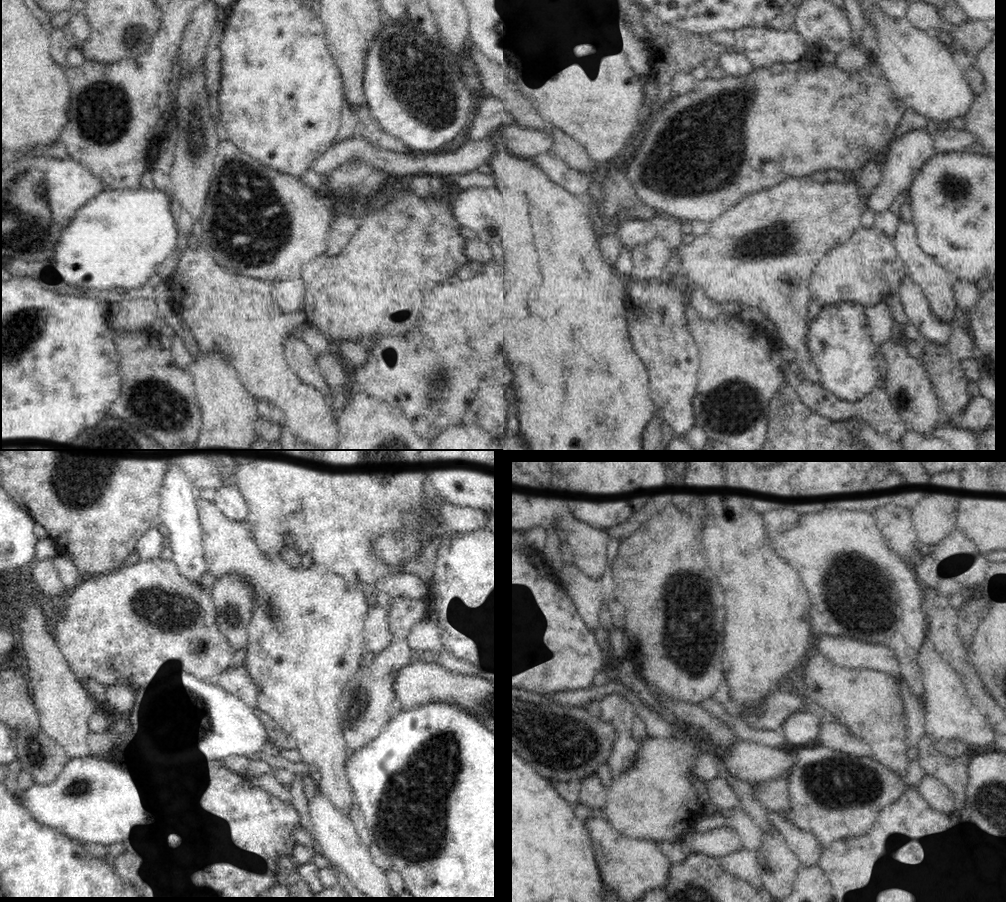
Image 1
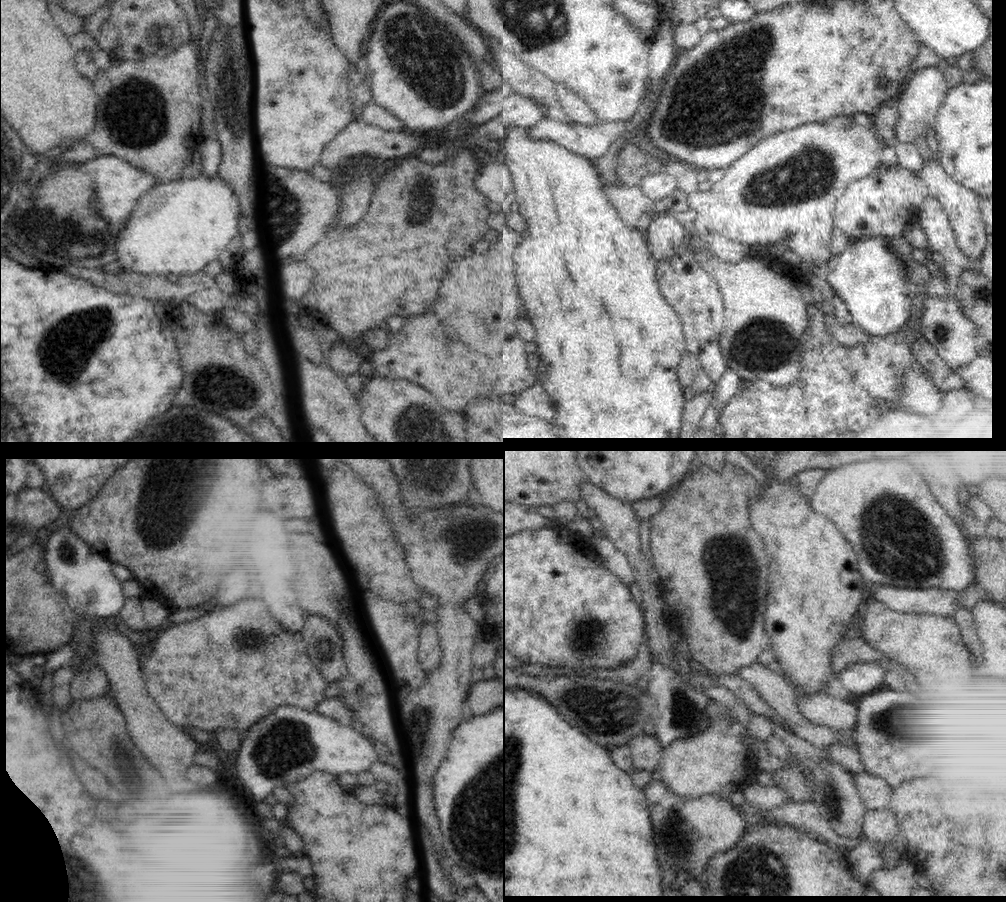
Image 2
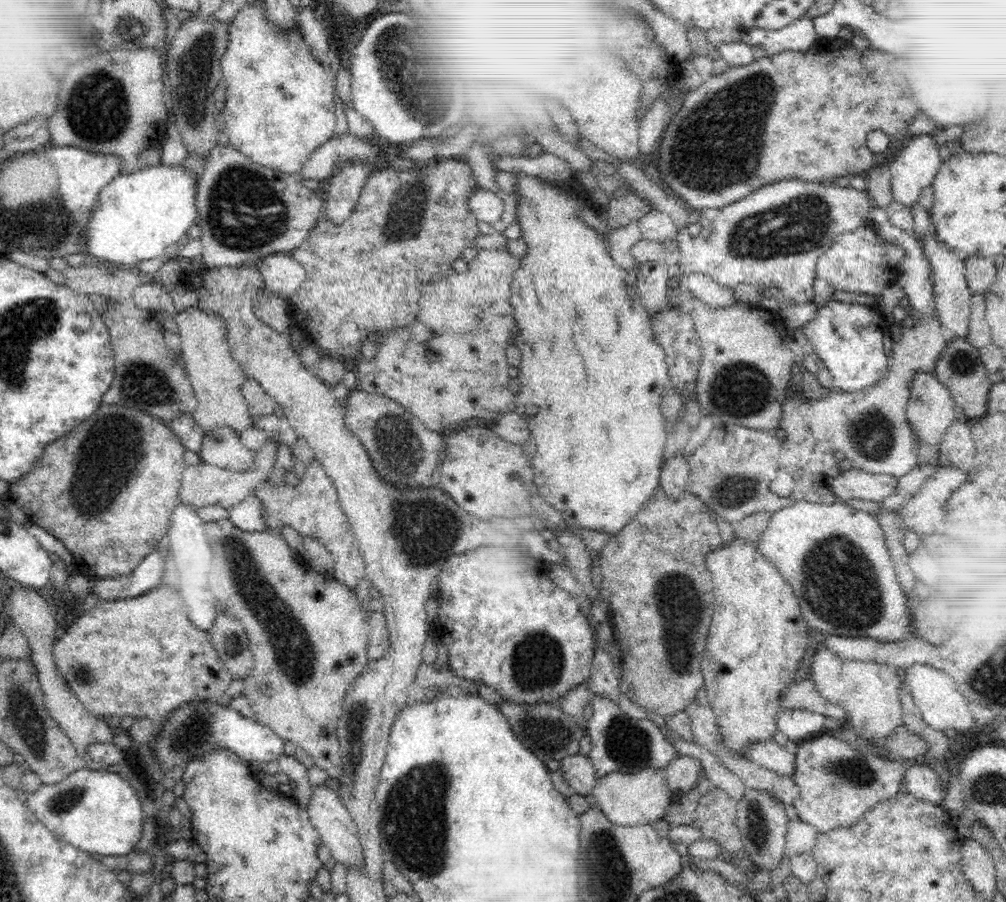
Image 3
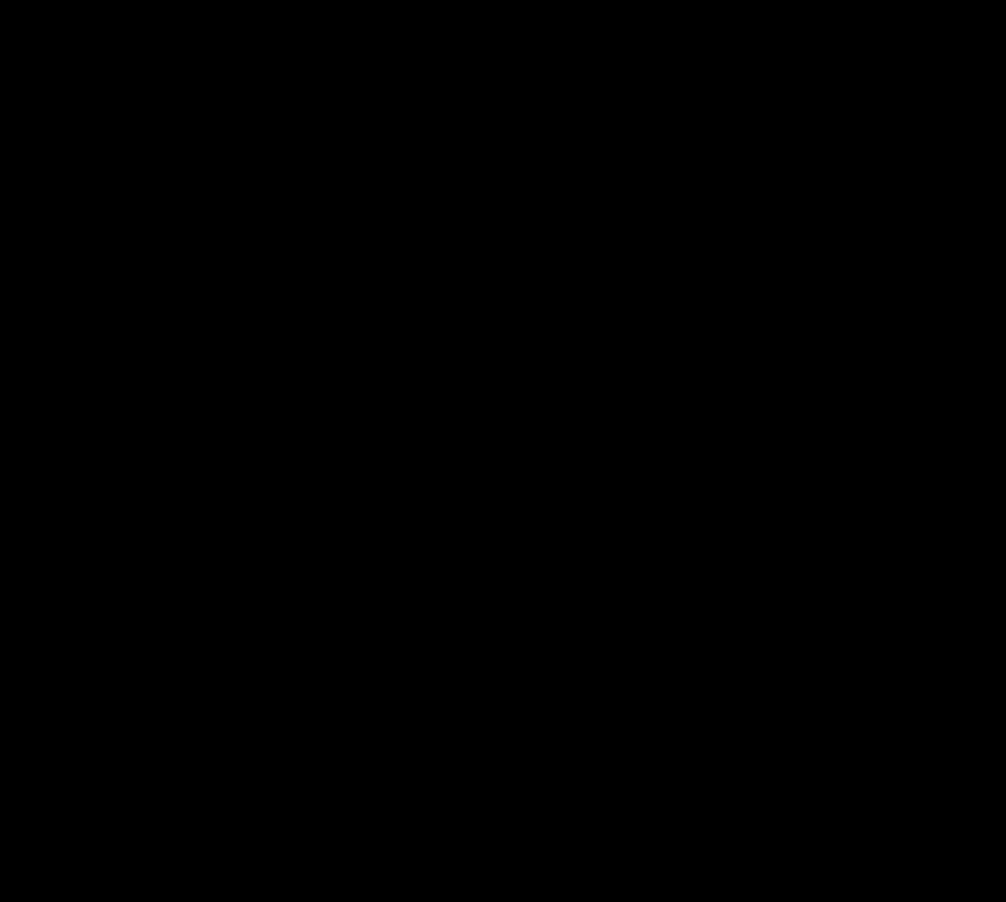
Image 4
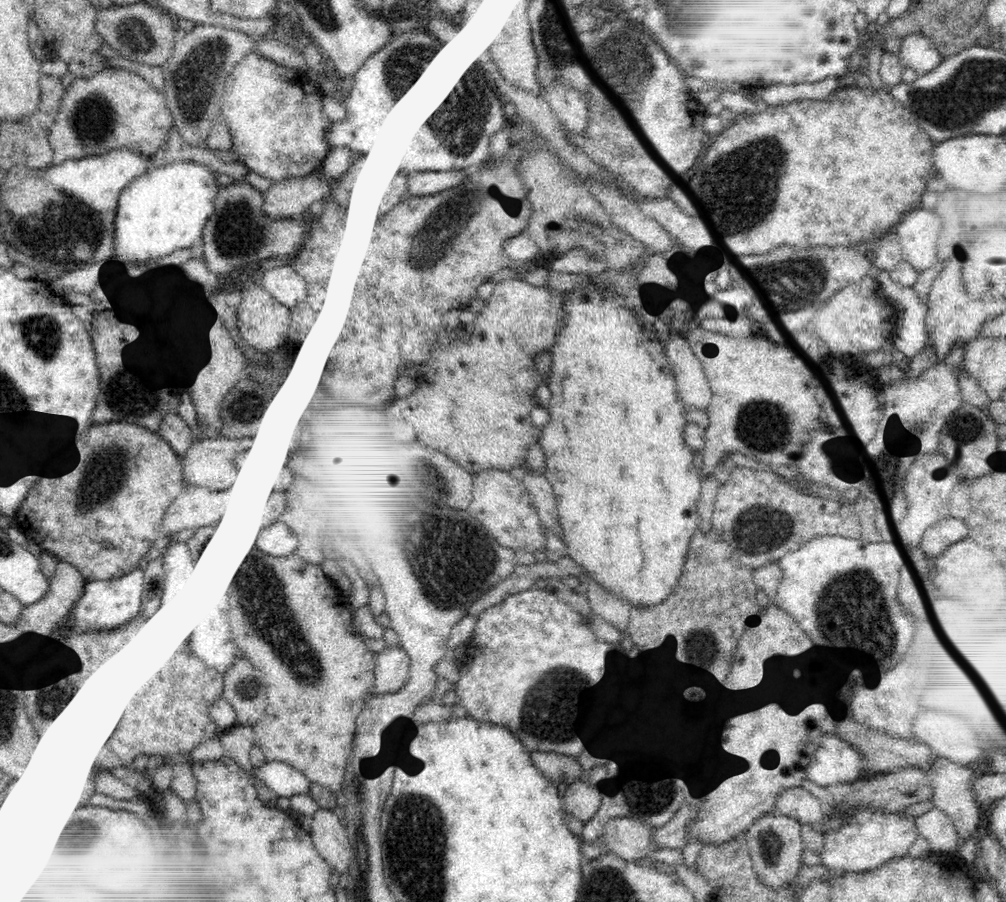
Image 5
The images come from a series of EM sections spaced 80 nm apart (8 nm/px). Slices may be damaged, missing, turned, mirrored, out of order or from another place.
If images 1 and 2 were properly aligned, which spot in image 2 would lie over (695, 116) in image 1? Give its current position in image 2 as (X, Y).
(706, 69)

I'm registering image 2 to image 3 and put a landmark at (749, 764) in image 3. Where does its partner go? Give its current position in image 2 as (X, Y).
(817, 721)

